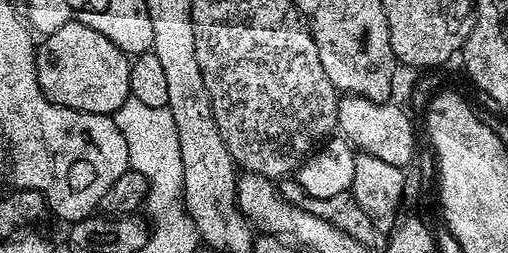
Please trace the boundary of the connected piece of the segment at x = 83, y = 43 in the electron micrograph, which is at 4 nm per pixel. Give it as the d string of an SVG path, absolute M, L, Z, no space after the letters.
M69 19L68 23L58 26L58 30L47 33L36 48L36 81L44 92L45 100L63 108L73 108L79 112L89 112L99 116L112 116L130 98L131 68L129 57L106 34L90 30L79 19Z

